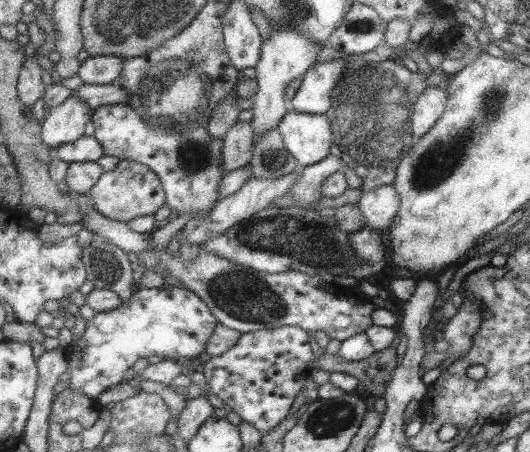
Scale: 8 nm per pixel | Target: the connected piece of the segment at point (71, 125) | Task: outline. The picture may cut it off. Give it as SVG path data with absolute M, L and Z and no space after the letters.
M68 96L59 105L50 108L50 112L40 122L42 142L54 149L58 145L69 143L83 136L83 127L92 118L92 109L77 96Z

